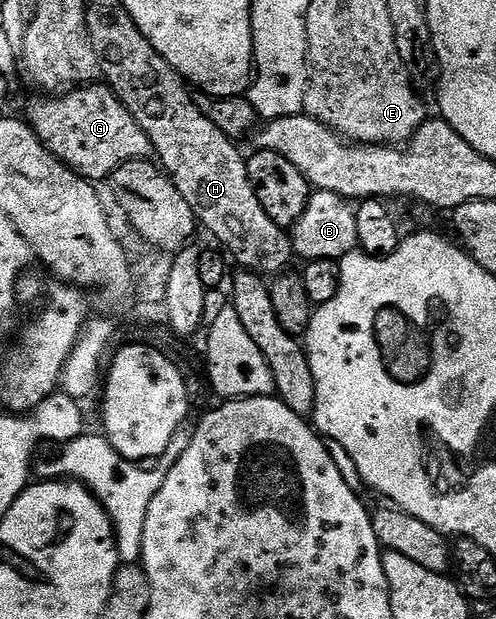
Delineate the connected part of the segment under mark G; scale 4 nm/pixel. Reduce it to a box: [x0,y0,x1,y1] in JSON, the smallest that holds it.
[27,85,153,181]

